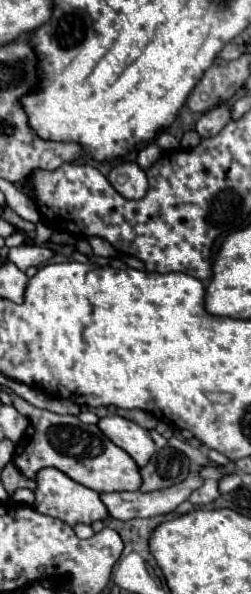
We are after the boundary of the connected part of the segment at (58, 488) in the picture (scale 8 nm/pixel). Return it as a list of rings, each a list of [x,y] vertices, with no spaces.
[[[53,467],[41,469],[37,473],[37,491],[35,491],[33,507],[39,513],[55,517],[55,519],[61,519],[63,523],[67,523],[71,527],[75,527],[79,523],[91,525],[93,521],[105,521],[107,515],[109,515],[109,511],[105,511],[105,503],[101,503],[101,497],[99,497],[97,491],[75,483],[65,473],[61,473],[59,469],[53,469]]]

